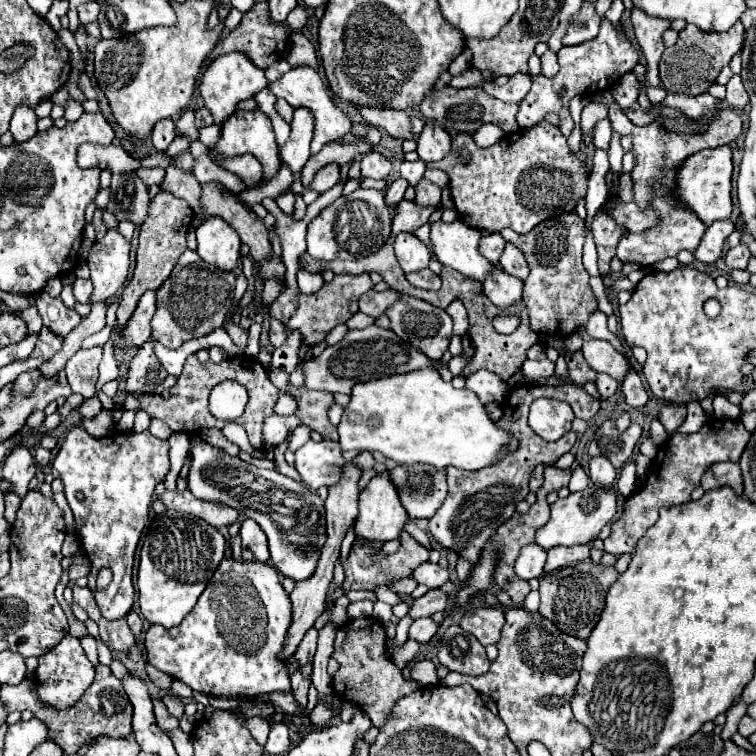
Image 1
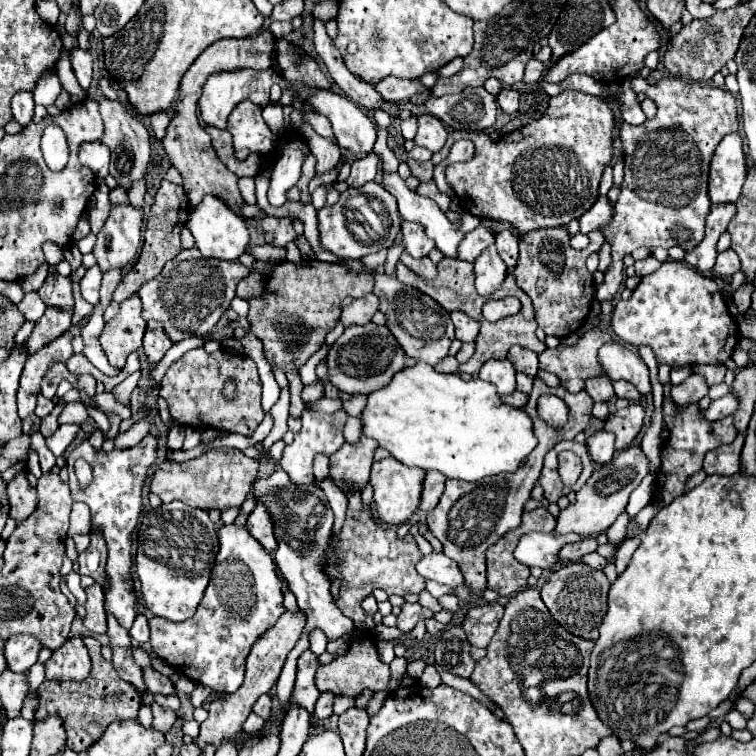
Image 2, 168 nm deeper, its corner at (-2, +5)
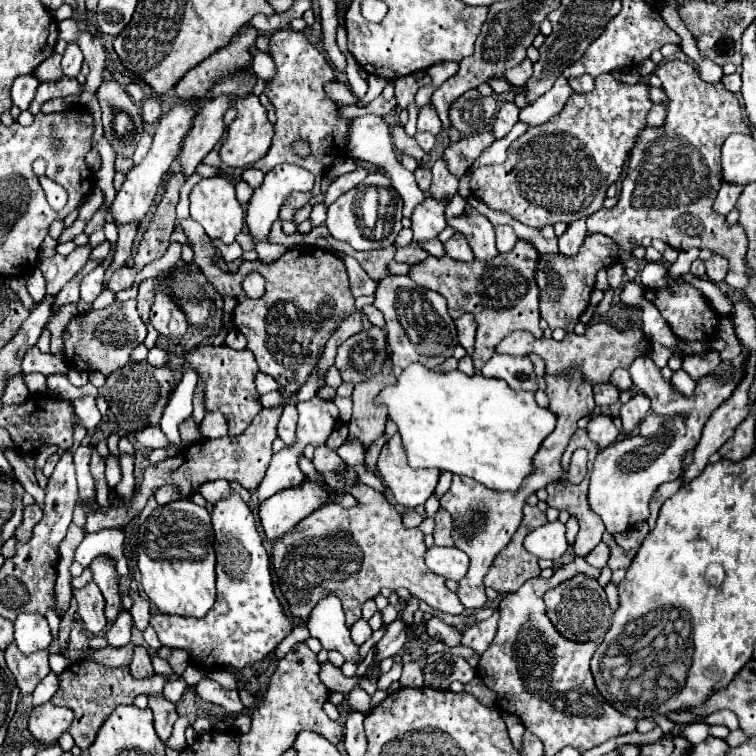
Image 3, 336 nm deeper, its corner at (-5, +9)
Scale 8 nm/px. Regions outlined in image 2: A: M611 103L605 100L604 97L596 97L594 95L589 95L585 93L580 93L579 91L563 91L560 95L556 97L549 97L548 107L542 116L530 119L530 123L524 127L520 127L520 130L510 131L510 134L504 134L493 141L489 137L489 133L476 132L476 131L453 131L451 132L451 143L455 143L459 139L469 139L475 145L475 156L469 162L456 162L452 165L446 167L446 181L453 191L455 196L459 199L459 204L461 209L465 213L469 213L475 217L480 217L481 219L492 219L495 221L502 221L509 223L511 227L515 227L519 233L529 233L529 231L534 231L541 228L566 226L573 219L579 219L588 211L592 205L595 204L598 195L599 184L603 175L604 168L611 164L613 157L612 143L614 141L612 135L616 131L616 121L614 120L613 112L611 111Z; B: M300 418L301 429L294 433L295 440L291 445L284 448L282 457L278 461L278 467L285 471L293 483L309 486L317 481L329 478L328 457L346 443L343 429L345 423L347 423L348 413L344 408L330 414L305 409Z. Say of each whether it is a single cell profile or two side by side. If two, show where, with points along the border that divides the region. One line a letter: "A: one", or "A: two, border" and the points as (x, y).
A: one
B: two, border (327, 458), (324, 455), (318, 455), (313, 460), (313, 474), (317, 480)

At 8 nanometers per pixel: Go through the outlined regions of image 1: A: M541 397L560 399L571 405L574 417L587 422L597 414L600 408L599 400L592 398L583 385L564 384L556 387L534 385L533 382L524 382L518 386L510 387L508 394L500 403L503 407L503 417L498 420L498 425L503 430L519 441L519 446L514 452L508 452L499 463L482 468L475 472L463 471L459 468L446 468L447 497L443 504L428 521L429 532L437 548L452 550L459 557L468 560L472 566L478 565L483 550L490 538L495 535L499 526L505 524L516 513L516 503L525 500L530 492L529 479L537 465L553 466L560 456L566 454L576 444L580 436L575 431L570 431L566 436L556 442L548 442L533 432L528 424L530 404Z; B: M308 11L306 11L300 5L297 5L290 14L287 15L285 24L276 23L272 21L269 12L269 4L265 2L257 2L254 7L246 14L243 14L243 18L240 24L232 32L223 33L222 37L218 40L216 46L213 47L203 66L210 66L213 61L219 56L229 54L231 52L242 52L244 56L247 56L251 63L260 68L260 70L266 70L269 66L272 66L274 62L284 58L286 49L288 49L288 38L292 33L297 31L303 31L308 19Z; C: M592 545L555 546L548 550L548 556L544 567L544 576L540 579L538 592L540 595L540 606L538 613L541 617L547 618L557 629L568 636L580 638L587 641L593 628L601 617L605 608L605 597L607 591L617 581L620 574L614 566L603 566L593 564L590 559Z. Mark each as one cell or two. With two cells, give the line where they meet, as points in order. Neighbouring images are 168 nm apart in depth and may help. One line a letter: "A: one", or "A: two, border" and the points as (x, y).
A: one
B: one
C: two, border (589, 559), (579, 560), (566, 567), (544, 573)

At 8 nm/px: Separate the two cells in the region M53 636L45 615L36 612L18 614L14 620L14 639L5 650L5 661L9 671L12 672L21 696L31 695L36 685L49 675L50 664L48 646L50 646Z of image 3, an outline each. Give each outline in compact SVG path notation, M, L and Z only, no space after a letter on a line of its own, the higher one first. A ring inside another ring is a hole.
M36 612L18 614L14 620L14 643L25 654L48 649L53 636L45 615Z
M14 640L6 647L5 661L20 688L21 696L31 695L36 685L50 674L49 655L48 649L22 653Z

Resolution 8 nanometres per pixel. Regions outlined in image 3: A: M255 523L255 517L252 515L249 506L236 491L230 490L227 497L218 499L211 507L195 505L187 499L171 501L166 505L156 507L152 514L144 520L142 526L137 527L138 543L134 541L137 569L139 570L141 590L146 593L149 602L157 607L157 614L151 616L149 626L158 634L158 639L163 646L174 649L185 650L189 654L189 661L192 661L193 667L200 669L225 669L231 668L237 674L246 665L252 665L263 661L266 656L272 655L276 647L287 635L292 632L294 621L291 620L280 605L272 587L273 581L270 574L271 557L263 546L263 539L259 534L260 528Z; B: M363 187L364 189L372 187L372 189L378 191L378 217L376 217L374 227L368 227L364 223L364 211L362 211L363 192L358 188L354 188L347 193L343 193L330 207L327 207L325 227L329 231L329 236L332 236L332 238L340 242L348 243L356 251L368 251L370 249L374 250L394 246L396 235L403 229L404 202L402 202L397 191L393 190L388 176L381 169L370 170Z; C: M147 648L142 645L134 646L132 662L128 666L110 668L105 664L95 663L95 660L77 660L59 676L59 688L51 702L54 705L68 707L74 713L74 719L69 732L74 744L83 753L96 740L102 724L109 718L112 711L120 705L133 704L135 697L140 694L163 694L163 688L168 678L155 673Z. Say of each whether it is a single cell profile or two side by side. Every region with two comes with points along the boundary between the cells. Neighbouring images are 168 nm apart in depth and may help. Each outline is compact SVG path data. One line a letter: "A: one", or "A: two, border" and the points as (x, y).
A: two, border (210, 507), (216, 561), (216, 593), (213, 605), (200, 618), (158, 611)
B: one
C: two, border (127, 666), (128, 670), (136, 678), (144, 678), (155, 673)

